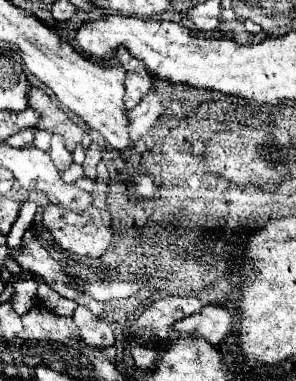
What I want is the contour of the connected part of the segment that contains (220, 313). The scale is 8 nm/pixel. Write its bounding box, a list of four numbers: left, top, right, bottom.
[175,305,239,346]

